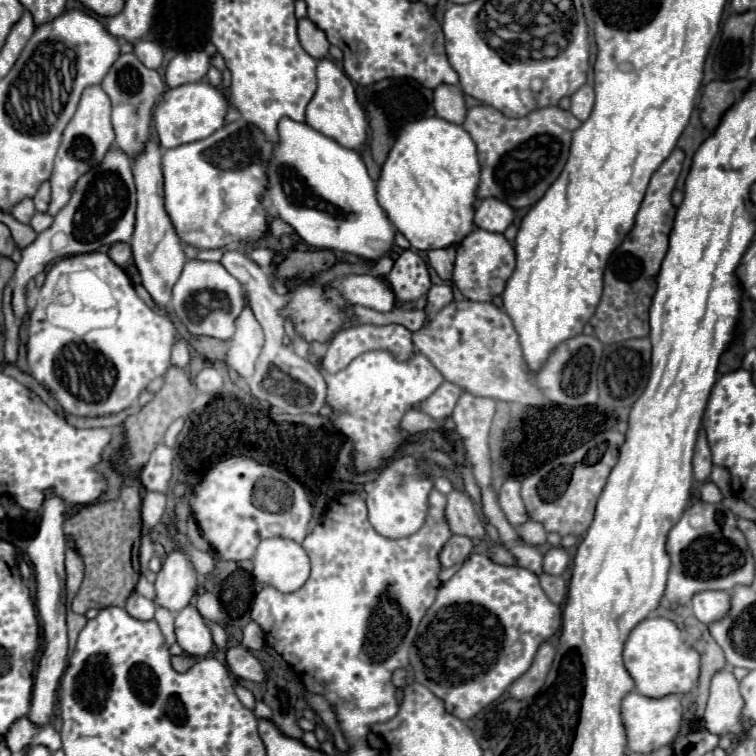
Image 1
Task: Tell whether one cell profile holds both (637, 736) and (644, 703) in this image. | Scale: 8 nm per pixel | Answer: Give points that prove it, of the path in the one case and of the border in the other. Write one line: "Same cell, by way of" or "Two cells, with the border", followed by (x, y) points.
Same cell, by way of (644, 720)

